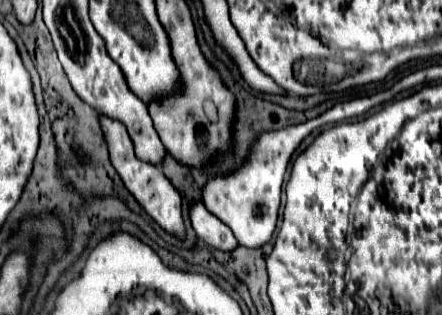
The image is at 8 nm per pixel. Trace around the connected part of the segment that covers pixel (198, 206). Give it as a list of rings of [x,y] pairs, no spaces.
[[[195,203],[191,207],[191,223],[201,241],[205,241],[209,247],[219,251],[235,251],[237,239],[229,227],[225,227],[215,215],[211,215],[203,203]]]

